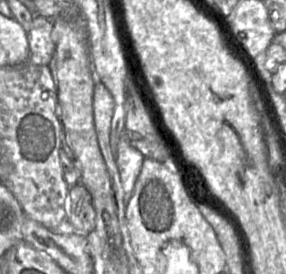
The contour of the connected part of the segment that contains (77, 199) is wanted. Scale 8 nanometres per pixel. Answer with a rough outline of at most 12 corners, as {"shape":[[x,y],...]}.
{"shape":[[81,182],[69,188],[66,214],[75,232],[95,225],[94,205]]}

